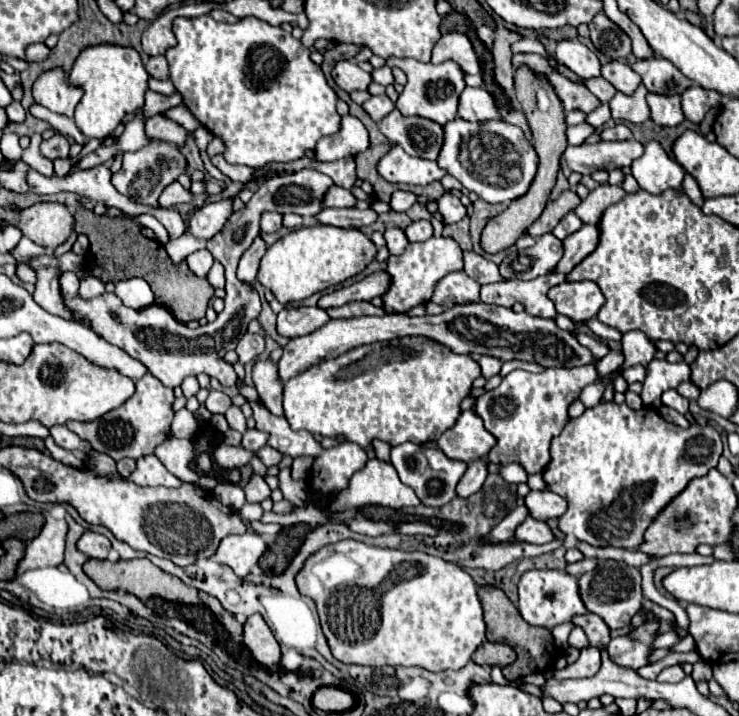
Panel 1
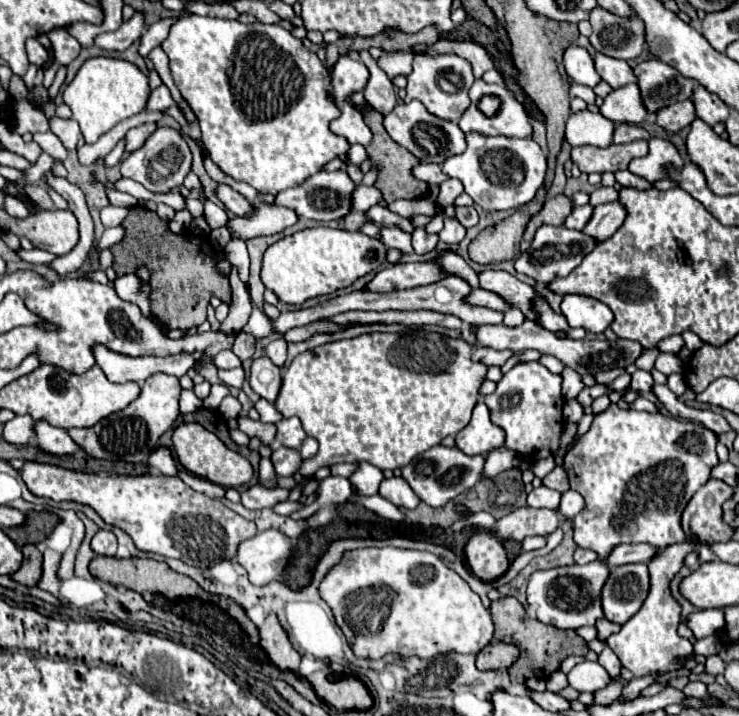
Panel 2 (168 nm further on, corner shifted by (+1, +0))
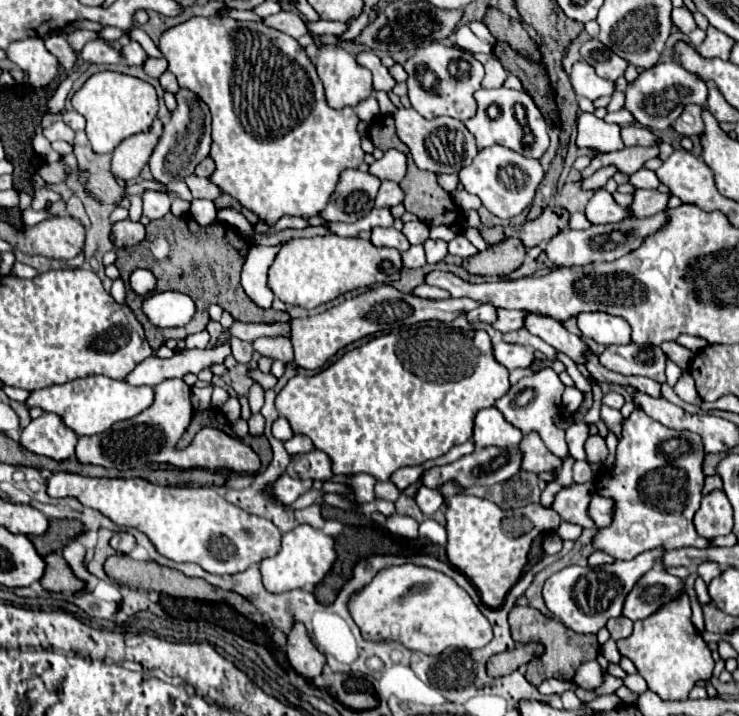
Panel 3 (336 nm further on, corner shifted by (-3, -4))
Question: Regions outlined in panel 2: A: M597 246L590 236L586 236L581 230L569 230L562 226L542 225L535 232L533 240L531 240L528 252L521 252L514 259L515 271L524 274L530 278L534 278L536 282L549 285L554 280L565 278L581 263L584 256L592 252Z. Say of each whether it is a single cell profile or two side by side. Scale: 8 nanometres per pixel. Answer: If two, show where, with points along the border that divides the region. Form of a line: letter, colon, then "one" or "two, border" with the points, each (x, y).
A: one

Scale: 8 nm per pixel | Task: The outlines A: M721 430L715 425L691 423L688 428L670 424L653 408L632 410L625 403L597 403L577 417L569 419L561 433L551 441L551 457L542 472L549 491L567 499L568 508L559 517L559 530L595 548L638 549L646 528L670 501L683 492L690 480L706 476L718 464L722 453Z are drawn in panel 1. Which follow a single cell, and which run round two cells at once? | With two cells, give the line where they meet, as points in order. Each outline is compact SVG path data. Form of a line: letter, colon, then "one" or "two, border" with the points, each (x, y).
A: one

